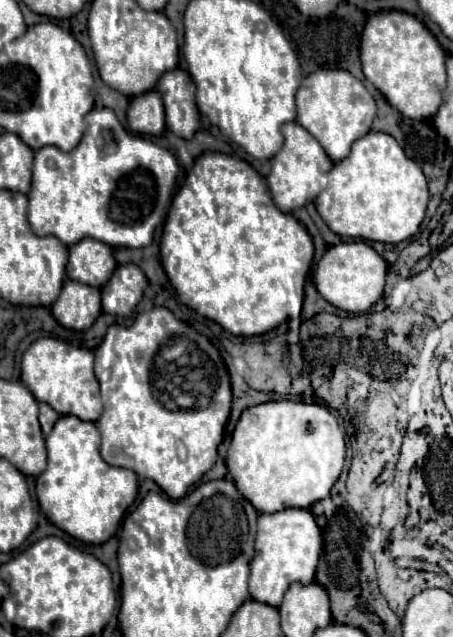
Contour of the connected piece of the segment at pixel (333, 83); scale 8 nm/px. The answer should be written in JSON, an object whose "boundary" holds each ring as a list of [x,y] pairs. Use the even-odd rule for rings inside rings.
{"boundary":[[[321,68],[305,76],[301,88],[297,90],[295,102],[297,102],[297,122],[319,140],[319,144],[325,148],[325,152],[333,162],[343,160],[349,154],[351,144],[371,130],[377,112],[375,100],[365,88],[365,84],[351,72],[341,68],[333,70]]]}

